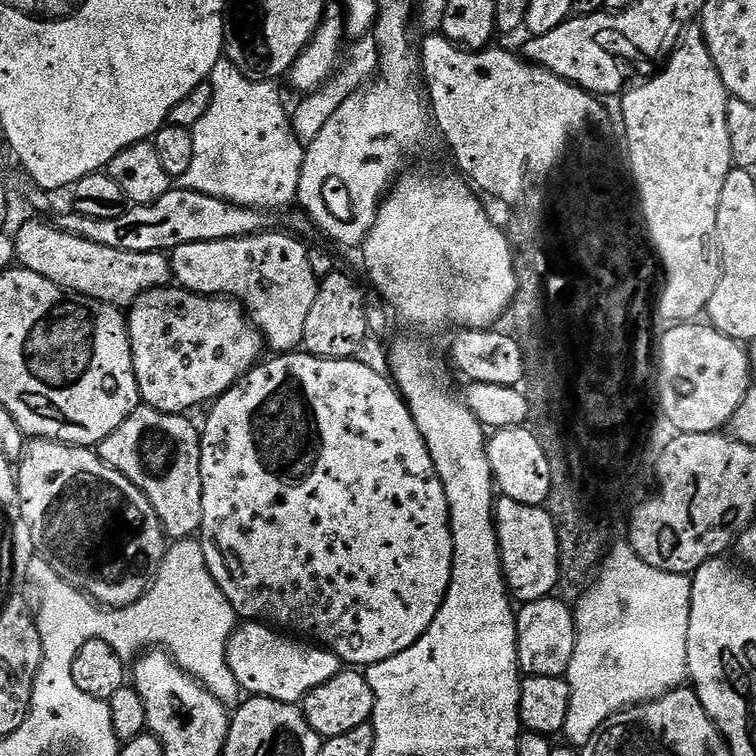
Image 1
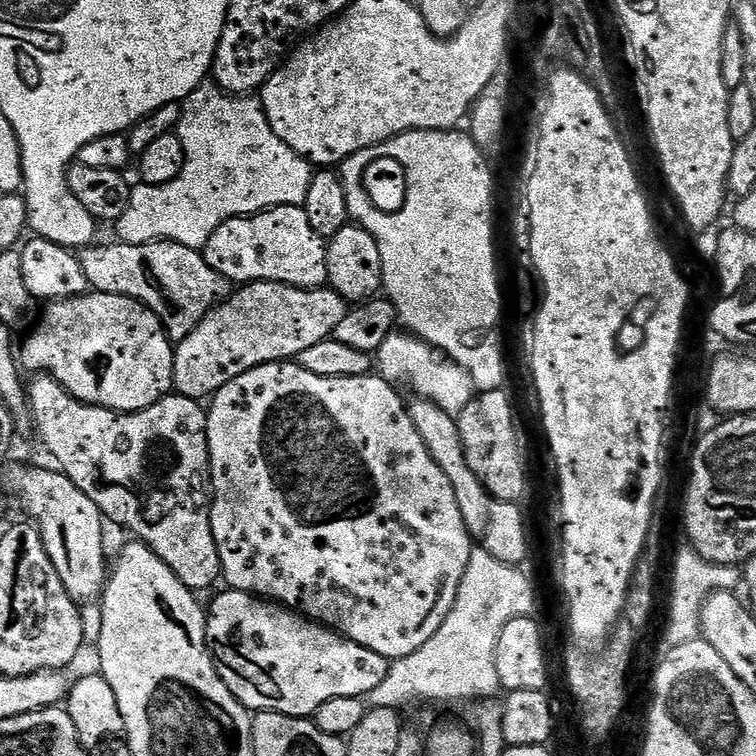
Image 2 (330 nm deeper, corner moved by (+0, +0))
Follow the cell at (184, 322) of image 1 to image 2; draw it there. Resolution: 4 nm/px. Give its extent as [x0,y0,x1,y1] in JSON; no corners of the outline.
[172,280,349,401]

